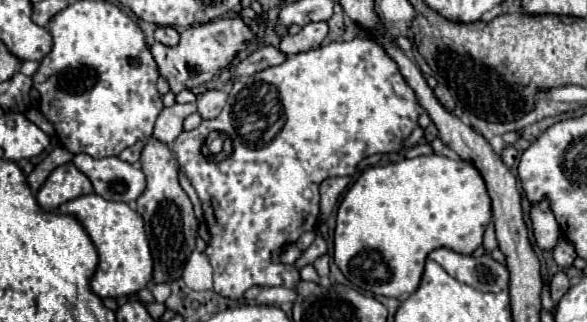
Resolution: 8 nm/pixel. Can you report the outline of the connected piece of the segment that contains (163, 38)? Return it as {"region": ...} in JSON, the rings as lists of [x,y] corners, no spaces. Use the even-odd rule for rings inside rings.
{"region":[[[158,27],[154,33],[154,39],[162,45],[174,47],[178,43],[178,31],[174,27]]]}

